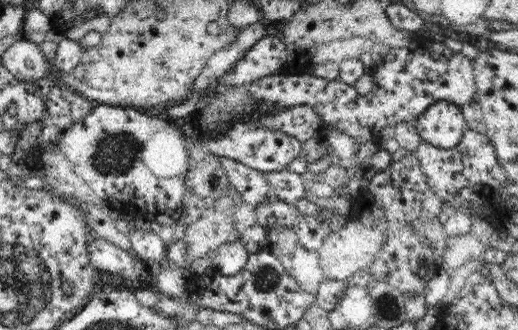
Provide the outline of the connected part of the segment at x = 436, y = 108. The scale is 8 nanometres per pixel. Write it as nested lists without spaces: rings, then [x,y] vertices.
[[[438,101],[429,106],[418,118],[416,118],[417,134],[424,143],[436,146],[440,149],[455,148],[463,138],[465,131],[471,127],[462,114],[462,109],[450,101]]]

